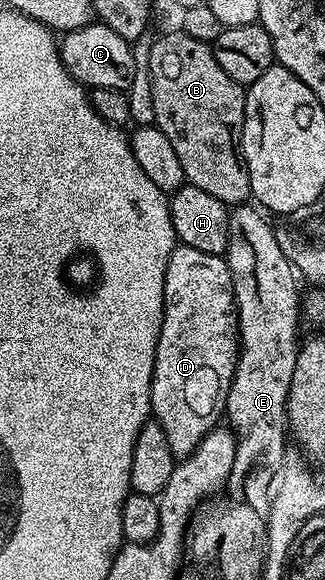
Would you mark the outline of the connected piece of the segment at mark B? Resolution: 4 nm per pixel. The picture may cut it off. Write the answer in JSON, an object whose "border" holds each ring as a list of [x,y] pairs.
{"border":[[[182,29],[168,31],[161,39],[153,38],[150,49],[150,69],[147,78],[152,79],[152,115],[154,126],[166,133],[178,161],[182,164],[182,173],[191,186],[218,197],[229,208],[247,204],[252,199],[252,190],[248,180],[248,169],[240,152],[240,134],[244,128],[245,88],[218,65],[215,50],[209,44],[190,37]]]}

